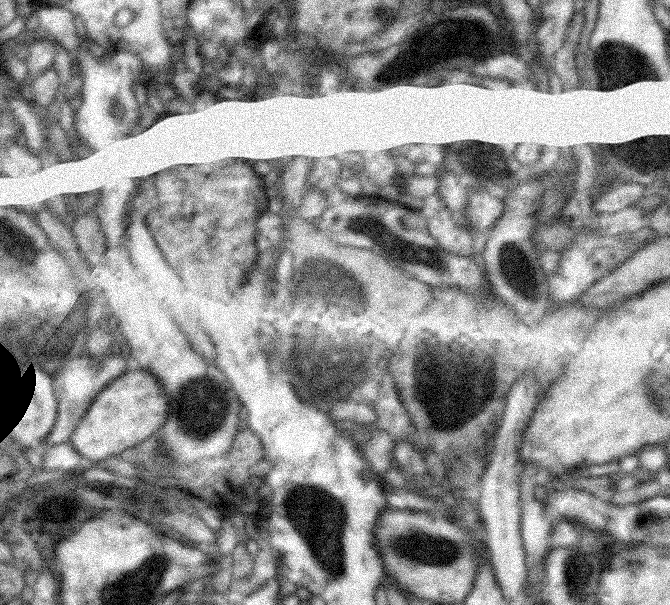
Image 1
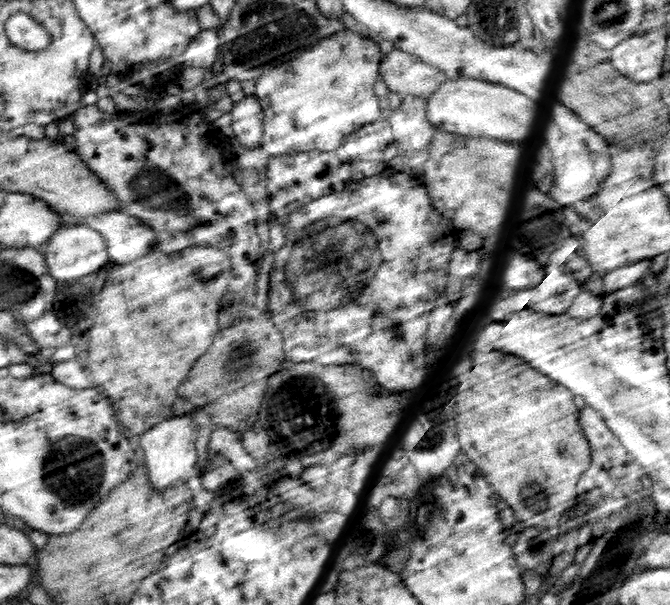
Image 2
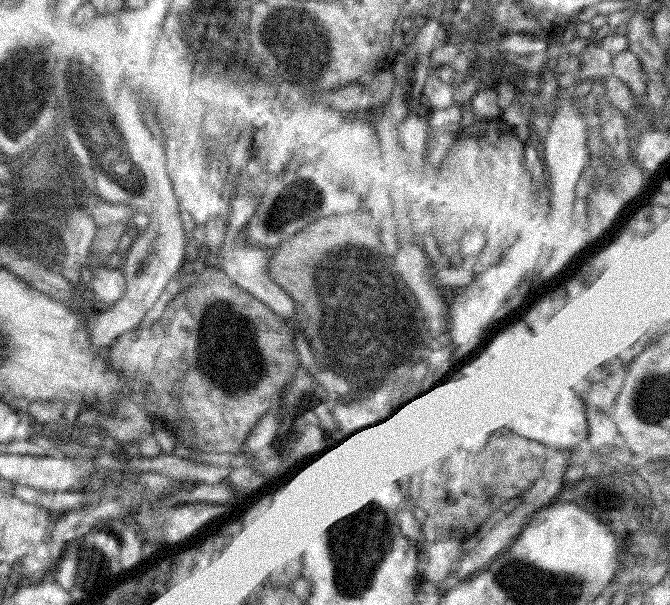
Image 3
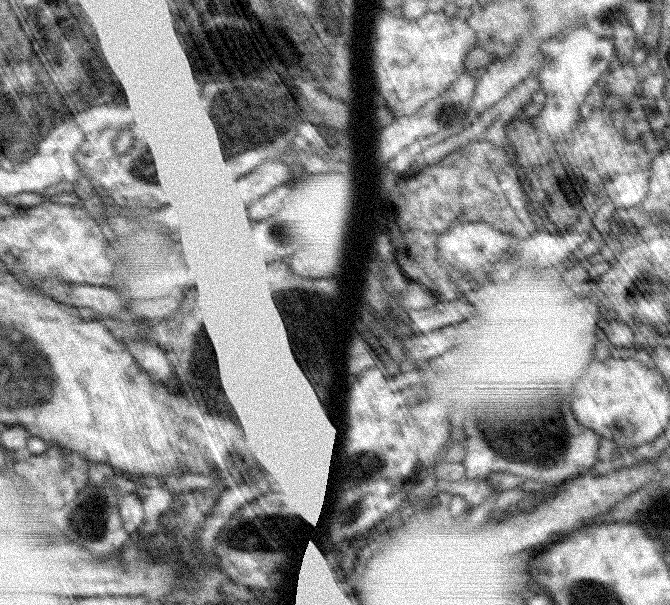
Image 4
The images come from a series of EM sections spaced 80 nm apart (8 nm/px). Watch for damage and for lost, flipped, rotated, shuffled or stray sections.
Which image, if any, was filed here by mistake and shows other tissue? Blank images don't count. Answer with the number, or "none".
2

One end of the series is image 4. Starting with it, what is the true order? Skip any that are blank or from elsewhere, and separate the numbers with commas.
4, 1, 3

